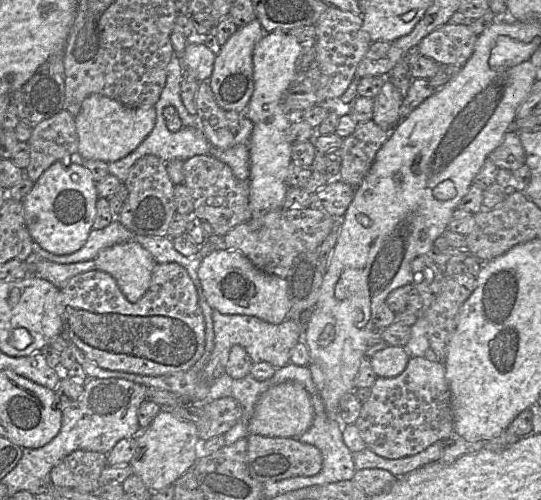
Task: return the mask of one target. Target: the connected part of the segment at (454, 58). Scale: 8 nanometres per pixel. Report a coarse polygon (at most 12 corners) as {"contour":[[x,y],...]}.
{"contour":[[446,23],[424,37],[421,56],[462,67],[477,37],[469,25]]}

